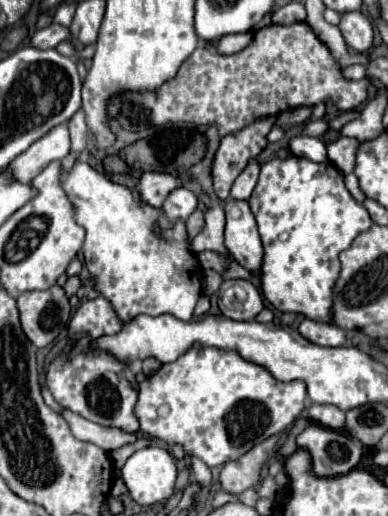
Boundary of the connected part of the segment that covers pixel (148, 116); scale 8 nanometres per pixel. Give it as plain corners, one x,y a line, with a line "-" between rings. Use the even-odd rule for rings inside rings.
307,23
269,25
253,35
253,41
235,55
209,53
199,45
181,65
177,75
157,91
123,91
109,99
109,121
125,131
165,123
217,125
219,135
237,133
255,119
279,115
297,107
315,107
331,101
339,111
359,107
367,97
367,79
347,81
329,47
-
291,93
291,107
289,107

